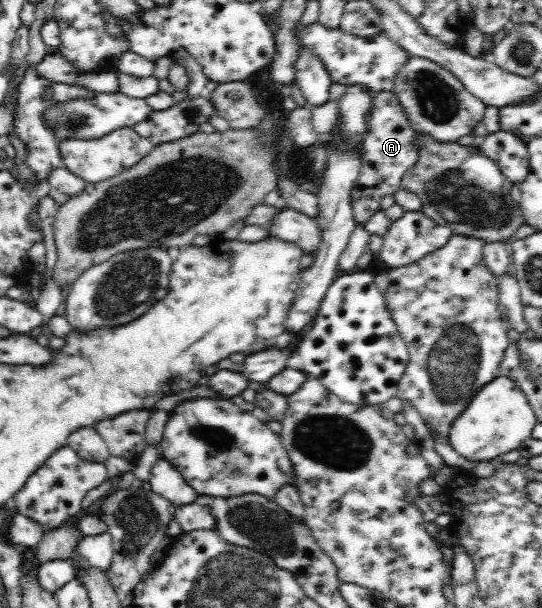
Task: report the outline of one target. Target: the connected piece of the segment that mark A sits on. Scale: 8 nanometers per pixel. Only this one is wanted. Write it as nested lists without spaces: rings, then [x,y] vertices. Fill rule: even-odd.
[[[394,91],[377,92],[374,94],[373,109],[370,120],[368,120],[368,132],[364,135],[362,145],[365,154],[362,156],[362,168],[358,176],[357,182],[351,191],[351,205],[353,208],[355,221],[365,223],[379,211],[379,204],[384,196],[394,194],[401,189],[404,174],[417,163],[419,159],[419,145],[415,141],[416,130],[413,129],[414,124],[410,123],[408,115],[404,113],[404,108]]]

